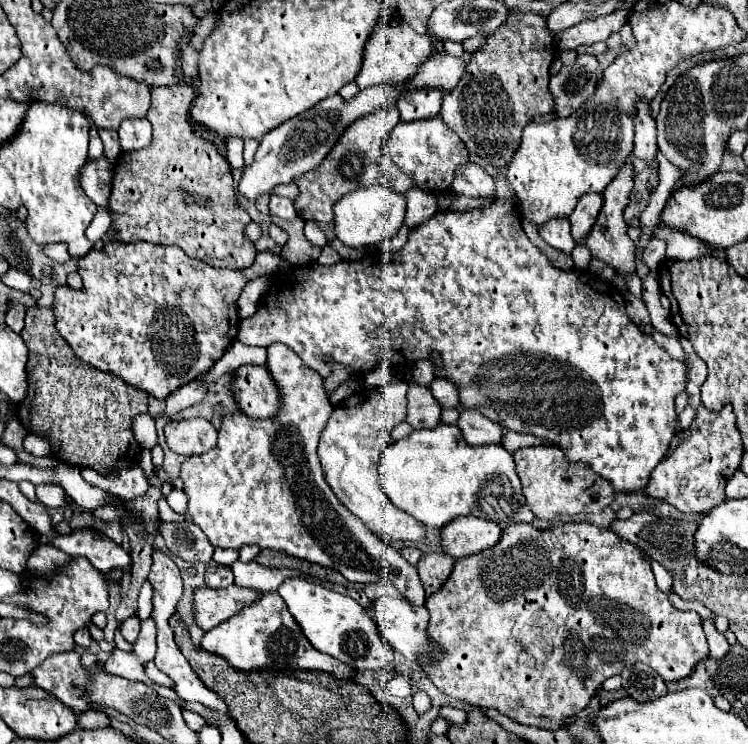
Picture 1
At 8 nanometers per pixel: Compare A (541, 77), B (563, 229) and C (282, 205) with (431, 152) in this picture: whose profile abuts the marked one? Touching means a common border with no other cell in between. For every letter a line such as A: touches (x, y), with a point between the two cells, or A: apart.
A: touches (455, 132)
B: apart
C: apart

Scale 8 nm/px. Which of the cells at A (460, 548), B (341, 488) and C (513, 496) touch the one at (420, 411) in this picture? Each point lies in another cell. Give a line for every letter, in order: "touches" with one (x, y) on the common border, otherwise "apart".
A: apart
B: touches (407, 400)
C: touches (428, 428)

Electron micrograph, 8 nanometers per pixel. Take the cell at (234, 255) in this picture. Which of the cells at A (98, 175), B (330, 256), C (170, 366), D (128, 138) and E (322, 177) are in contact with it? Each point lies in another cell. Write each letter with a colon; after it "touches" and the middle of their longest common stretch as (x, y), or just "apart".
A: touches (110, 191)
B: apart
C: touches (191, 257)
D: touches (150, 142)
E: apart

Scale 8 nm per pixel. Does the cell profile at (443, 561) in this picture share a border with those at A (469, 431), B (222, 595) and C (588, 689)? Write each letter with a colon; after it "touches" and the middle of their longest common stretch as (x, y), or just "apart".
A: apart
B: apart
C: touches (444, 582)

